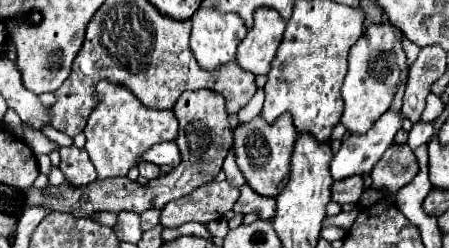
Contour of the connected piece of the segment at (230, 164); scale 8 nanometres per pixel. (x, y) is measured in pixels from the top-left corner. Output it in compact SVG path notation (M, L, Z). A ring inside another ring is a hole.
M230 148L228 156L226 156L226 160L224 160L224 168L222 168L222 170L226 172L226 180L228 180L228 184L232 184L234 188L240 188L242 184L246 184L246 180L244 180L244 176L242 176L240 168L236 166L234 150L232 150L232 148Z

